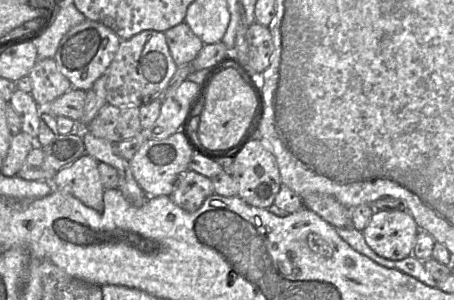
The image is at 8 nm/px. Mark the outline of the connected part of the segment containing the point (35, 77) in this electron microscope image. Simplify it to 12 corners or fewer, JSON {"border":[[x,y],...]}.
{"border":[[53,58],[37,61],[28,76],[42,112],[73,88]]}

